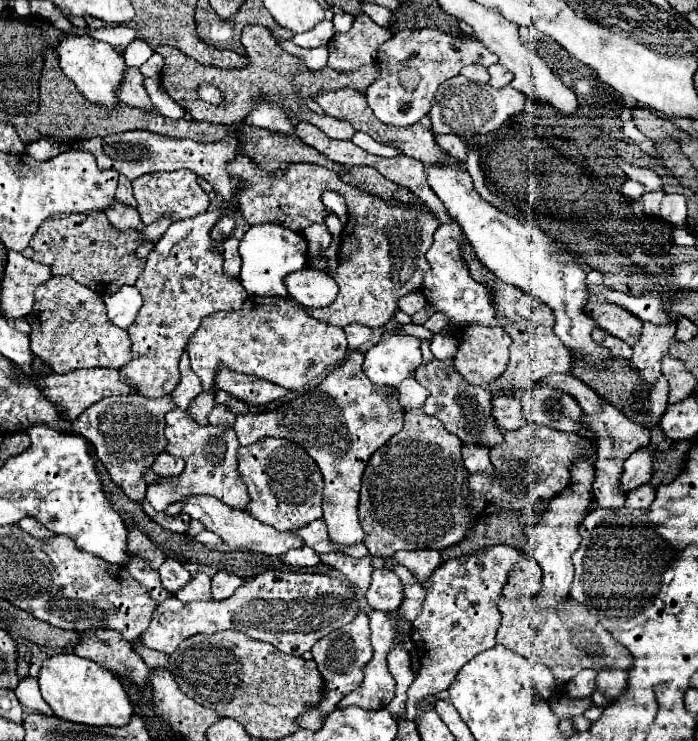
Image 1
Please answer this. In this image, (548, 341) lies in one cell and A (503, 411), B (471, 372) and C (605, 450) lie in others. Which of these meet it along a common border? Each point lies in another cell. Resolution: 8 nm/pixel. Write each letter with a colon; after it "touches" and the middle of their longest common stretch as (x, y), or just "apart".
A: touches (506, 395)
B: touches (509, 355)
C: touches (553, 373)

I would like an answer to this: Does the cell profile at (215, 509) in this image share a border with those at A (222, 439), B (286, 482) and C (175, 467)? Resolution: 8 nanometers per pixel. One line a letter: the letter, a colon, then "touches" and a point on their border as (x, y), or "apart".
A: touches (216, 499)
B: touches (267, 523)
C: apart

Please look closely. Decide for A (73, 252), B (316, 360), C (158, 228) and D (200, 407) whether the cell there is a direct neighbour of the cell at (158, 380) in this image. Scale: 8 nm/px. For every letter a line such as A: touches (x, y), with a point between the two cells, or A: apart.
A: touches (141, 273)
B: touches (209, 315)
C: touches (165, 231)
D: apart

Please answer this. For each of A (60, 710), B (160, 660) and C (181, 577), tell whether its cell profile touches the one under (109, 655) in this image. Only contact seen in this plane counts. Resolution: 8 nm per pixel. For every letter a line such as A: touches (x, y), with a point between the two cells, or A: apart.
A: touches (96, 663)
B: touches (141, 657)
C: apart

